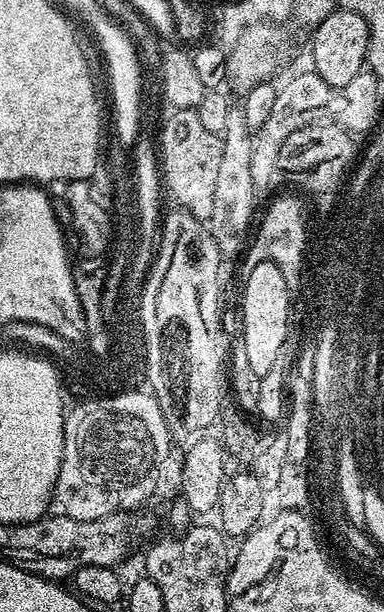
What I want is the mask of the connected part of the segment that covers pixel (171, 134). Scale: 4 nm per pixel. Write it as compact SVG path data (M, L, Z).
M177 110L168 115L163 131L157 135L157 162L163 165L167 190L175 197L176 207L189 211L194 218L207 220L213 212L213 192L220 170L223 139L204 128L194 110Z

